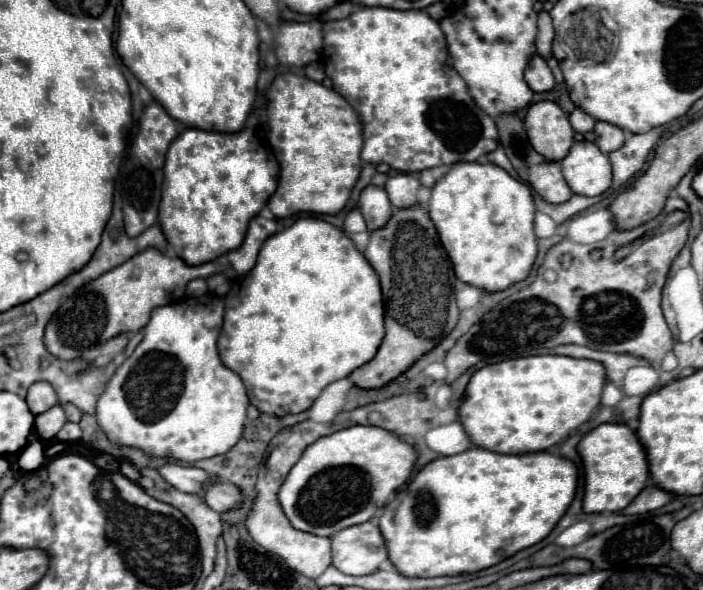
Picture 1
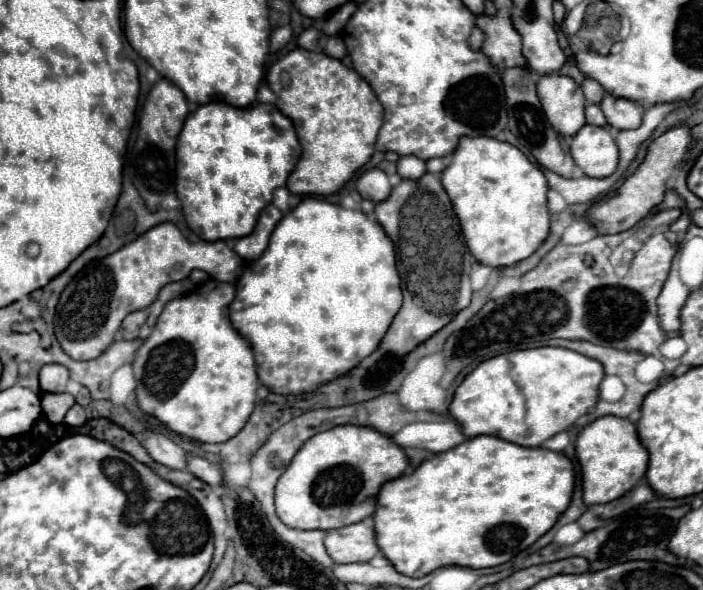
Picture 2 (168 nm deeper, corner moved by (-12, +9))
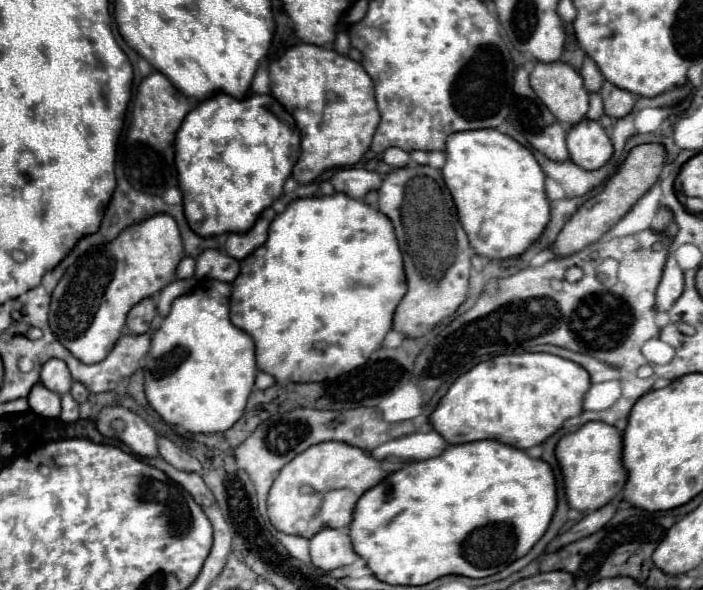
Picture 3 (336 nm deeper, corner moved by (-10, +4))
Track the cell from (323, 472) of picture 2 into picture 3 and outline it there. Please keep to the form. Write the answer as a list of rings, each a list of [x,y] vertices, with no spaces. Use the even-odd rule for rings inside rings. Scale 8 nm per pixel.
[[[320,442],[298,454],[294,460],[290,460],[274,480],[270,494],[268,494],[268,516],[276,530],[284,534],[304,536],[312,538],[322,528],[348,528],[352,522],[352,512],[358,502],[358,498],[370,488],[376,486],[382,478],[386,478],[386,472],[382,468],[382,462],[372,458],[366,450],[358,446],[350,446],[346,442]]]

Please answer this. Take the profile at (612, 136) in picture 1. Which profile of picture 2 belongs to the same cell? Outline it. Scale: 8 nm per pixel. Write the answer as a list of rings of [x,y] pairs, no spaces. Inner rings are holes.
[[[606,93],[604,99],[600,101],[600,107],[604,111],[608,125],[612,125],[616,129],[636,129],[636,127],[640,127],[644,109],[636,101],[614,97],[614,95]]]

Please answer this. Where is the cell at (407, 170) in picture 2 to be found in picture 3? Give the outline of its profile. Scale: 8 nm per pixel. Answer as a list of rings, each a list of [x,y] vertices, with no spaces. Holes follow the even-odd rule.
[[[388,148],[384,154],[382,154],[382,160],[392,166],[392,168],[398,168],[398,166],[408,166],[410,164],[410,156],[408,152],[400,150],[400,148]]]

